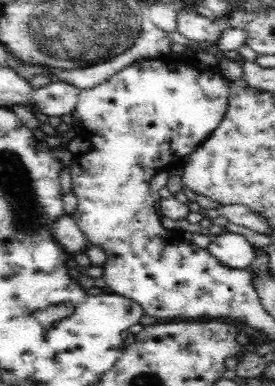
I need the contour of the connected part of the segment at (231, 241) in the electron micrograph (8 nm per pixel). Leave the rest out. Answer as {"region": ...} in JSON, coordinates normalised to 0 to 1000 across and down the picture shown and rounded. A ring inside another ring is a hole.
{"region":[[[833,601],[771,617],[753,645],[775,666],[840,697],[902,697],[931,653],[884,611]]]}

